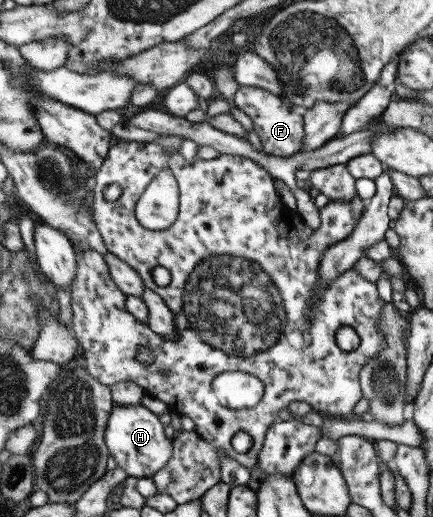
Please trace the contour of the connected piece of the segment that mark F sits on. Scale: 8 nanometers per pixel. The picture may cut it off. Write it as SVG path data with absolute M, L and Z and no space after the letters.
M239 86L234 94L235 107L251 120L253 132L257 134L261 149L265 154L275 157L289 157L303 148L302 114L283 103L279 97L258 87Z

